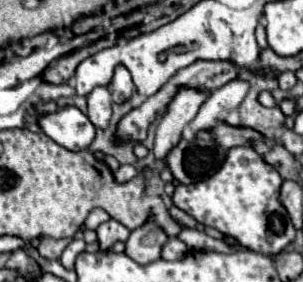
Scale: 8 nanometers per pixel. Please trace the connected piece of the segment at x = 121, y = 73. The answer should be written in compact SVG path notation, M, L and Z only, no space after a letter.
M125 67L115 69L115 75L113 75L113 81L111 81L109 89L111 89L111 97L113 97L115 103L125 103L125 101L131 99L133 81L131 81L131 75Z

